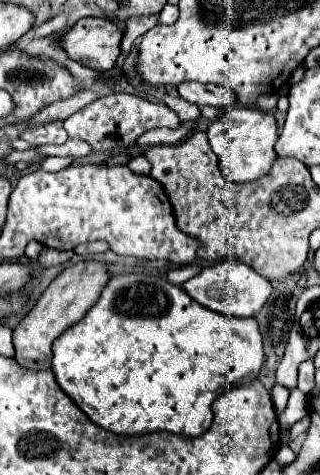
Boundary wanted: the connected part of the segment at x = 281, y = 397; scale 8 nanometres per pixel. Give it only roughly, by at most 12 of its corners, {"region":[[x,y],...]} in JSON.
{"region":[[273,386],[271,396],[277,414],[287,406],[289,390]]}

